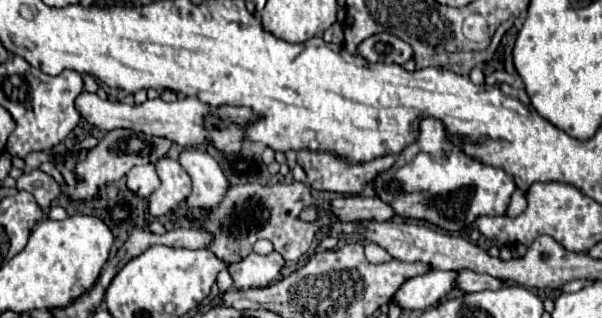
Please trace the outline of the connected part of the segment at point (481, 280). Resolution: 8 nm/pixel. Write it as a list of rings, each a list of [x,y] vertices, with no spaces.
[[[457,270],[455,286],[469,294],[469,292],[481,292],[481,290],[497,290],[505,286],[505,280],[499,280],[487,274],[477,274],[471,270]]]

